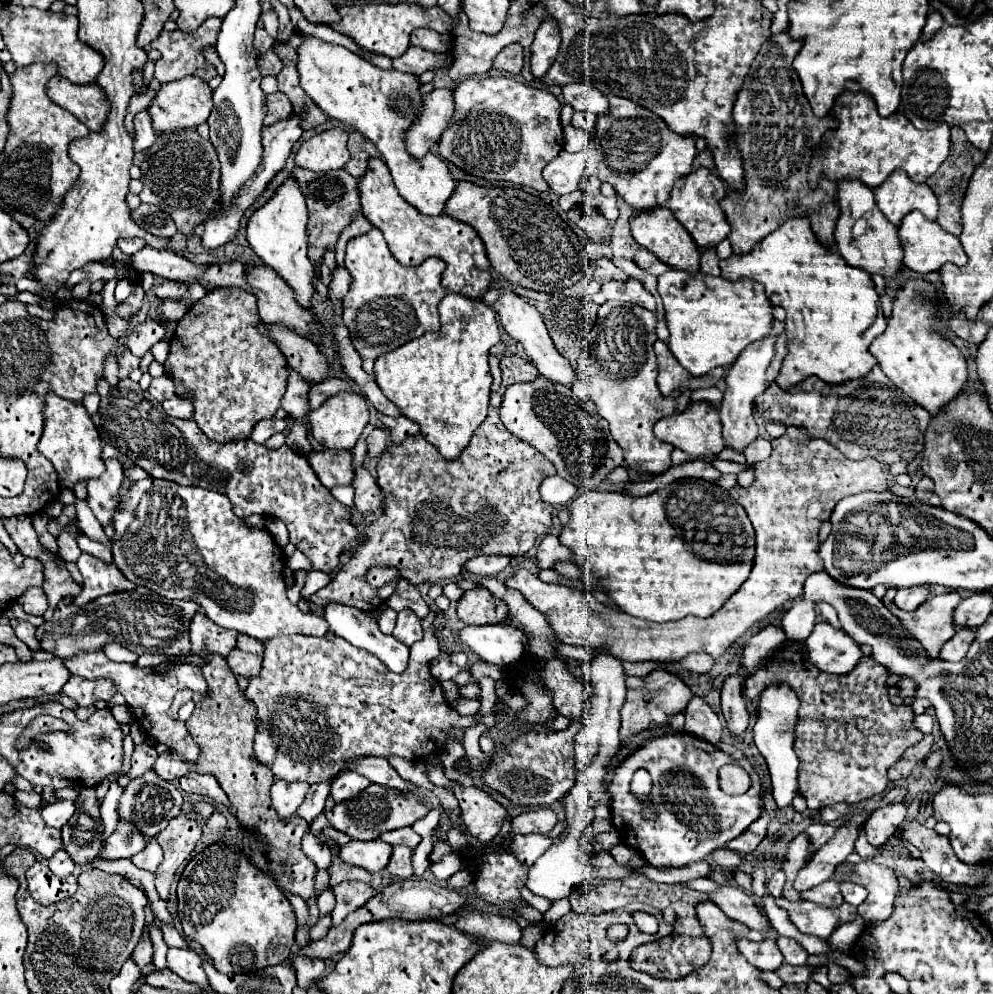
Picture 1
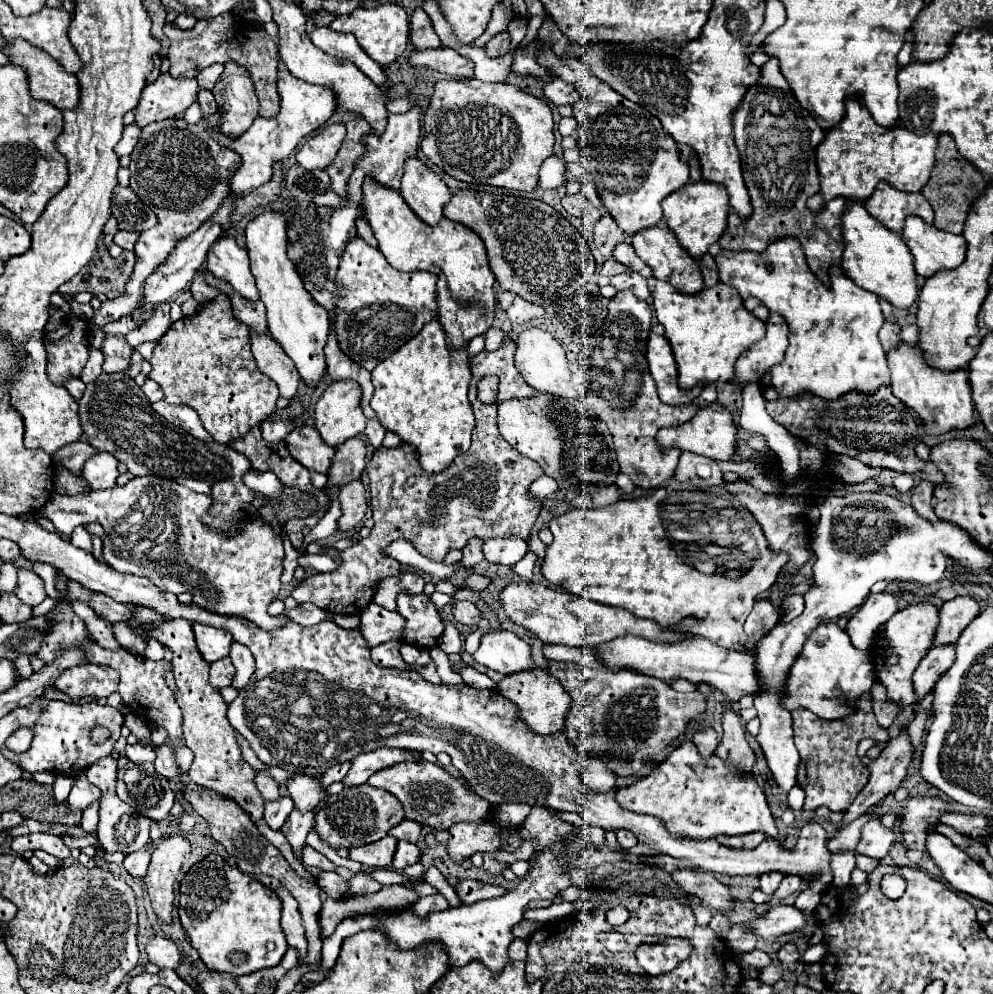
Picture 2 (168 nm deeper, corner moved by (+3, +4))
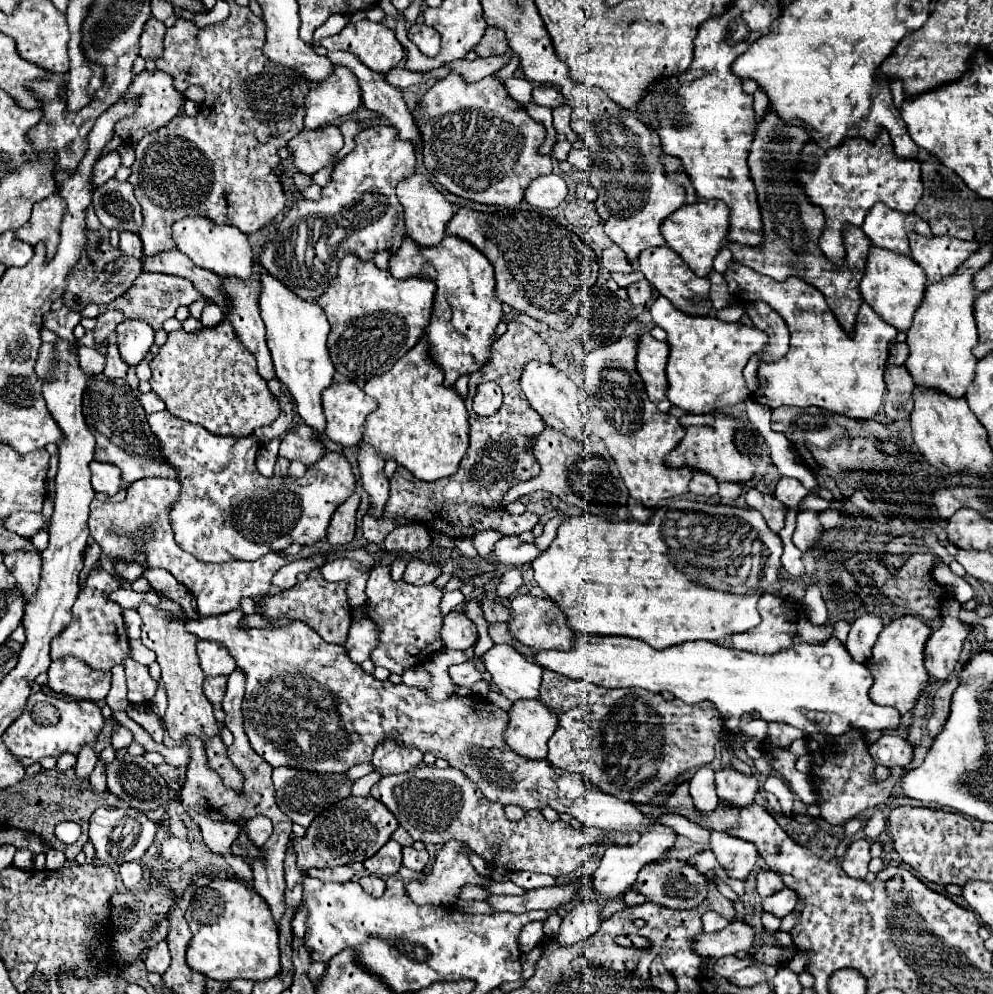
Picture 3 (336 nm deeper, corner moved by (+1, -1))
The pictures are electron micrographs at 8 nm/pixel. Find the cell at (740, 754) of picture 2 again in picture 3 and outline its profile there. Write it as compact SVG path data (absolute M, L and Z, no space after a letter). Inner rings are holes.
M733 769L715 773L715 787L717 787L717 797L719 797L721 805L739 807L739 809L751 805L755 799L755 793L759 789L757 779L753 775L745 777Z

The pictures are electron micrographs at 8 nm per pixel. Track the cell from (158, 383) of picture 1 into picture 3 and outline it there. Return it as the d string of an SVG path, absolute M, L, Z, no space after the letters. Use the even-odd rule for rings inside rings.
M149 391L149 393L145 393L145 395L139 395L139 401L141 401L141 405L143 405L143 409L145 409L145 413L149 415L149 413L155 413L155 411L163 411L165 409L165 405L163 405L163 401L159 399L159 395L157 393L153 393L153 391Z

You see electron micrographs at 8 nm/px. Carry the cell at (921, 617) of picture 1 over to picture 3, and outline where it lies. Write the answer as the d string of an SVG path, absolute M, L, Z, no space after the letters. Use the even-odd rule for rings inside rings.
M913 615L897 617L883 627L873 645L873 655L867 661L867 669L873 675L873 685L869 689L871 701L875 701L877 705L891 705L903 715L915 707L917 697L929 683L929 675L923 667L923 649L929 635L931 629L919 617Z

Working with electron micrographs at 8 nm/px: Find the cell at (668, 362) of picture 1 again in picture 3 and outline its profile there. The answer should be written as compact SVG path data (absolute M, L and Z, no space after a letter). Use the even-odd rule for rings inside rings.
M643 333L639 337L635 369L645 383L645 391L649 395L649 399L657 405L659 411L665 411L665 413L671 409L671 401L665 395L667 357L669 357L669 345L665 341L657 341L649 333Z

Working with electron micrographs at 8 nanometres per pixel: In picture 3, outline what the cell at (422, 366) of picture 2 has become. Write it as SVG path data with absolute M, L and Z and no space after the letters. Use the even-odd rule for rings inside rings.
M419 341L407 353L407 357L403 357L403 361L397 361L393 369L387 371L383 377L369 379L363 389L377 399L379 407L367 417L361 443L371 445L379 453L379 457L383 457L383 461L393 459L397 465L411 471L413 477L419 481L437 481L457 473L459 461L469 445L467 409L455 387L445 389L443 371L439 371L437 365L431 365L431 361L427 361L427 349L423 349L423 341Z

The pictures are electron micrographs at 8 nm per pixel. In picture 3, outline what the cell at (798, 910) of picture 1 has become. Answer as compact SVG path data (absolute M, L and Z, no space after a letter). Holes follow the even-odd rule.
M731 921L717 933L699 933L693 939L691 949L703 959L719 959L725 955L735 955L737 951L749 951L753 947L753 939L753 927L741 921Z

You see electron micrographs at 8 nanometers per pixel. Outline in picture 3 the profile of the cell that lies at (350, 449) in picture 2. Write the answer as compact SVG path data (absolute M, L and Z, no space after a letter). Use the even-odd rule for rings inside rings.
M169 411L151 413L147 423L159 441L161 457L177 471L181 485L179 501L169 509L175 543L203 561L255 561L265 553L279 553L291 543L315 545L325 537L335 509L355 493L351 465L339 453L325 453L301 479L265 477L255 467L259 441L253 435L213 435Z

